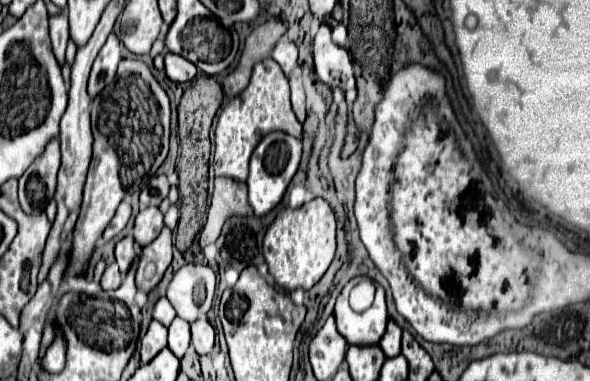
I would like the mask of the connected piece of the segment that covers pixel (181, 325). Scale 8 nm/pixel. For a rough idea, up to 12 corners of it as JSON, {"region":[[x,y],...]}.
{"region":[[175,318],[169,348],[181,358],[189,348],[189,322]]}

